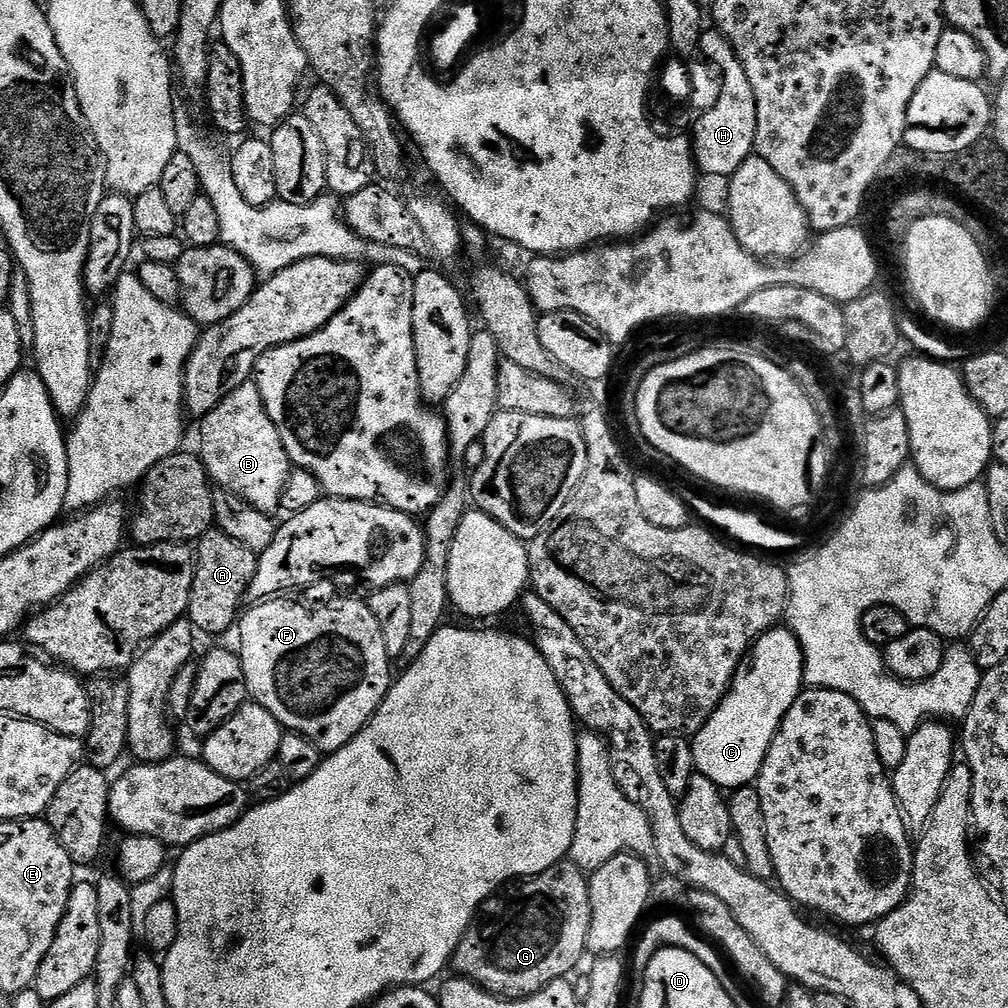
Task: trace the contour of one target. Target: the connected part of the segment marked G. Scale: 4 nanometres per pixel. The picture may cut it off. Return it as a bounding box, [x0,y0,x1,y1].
[454,858,589,1000]

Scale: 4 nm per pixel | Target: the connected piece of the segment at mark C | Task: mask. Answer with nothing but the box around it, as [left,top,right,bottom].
[691,626,804,790]

